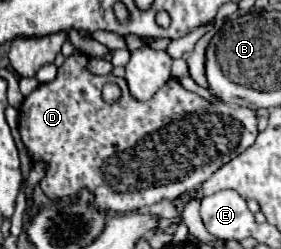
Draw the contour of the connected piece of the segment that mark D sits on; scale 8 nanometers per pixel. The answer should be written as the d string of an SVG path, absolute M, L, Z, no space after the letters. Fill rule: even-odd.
M68 56L60 66L56 80L40 84L20 108L20 138L28 148L30 160L48 164L40 180L42 192L50 200L76 202L82 190L94 194L92 206L96 210L130 212L136 208L152 206L160 200L174 200L178 194L192 190L210 178L226 162L248 150L258 136L256 112L234 104L208 102L206 98L184 90L176 80L168 80L150 100L134 102L128 94L124 78L94 76L86 70L86 56ZM114 82L120 86L120 98L112 104L104 102L102 88Z

